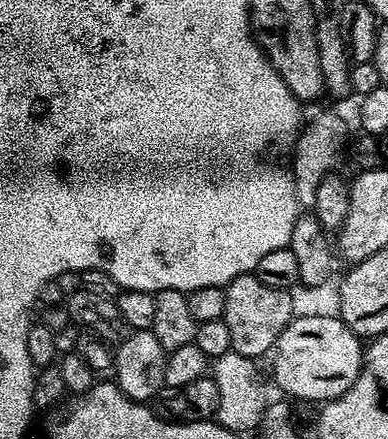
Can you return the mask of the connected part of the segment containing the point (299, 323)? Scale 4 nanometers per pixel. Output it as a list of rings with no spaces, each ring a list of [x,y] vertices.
[[[326,314],[295,316],[278,337],[278,344],[272,351],[274,380],[291,399],[324,404],[339,398],[355,383],[362,370],[363,357],[361,339],[343,324],[341,317]]]

